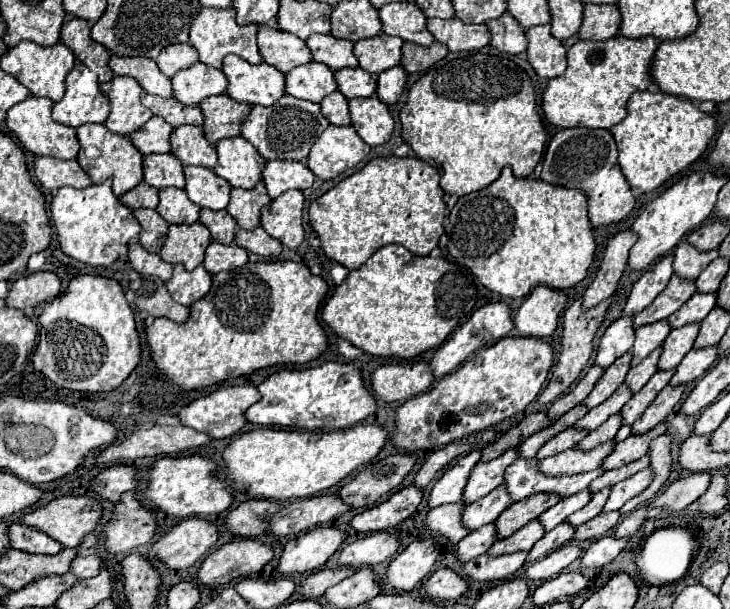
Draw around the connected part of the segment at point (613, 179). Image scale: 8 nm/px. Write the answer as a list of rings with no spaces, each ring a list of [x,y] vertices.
[[[568,128],[560,130],[552,136],[546,146],[544,160],[542,160],[542,180],[564,186],[564,188],[578,188],[588,198],[588,218],[590,224],[606,226],[620,222],[628,212],[634,208],[632,190],[618,166],[618,150],[610,130],[590,130],[590,128]]]

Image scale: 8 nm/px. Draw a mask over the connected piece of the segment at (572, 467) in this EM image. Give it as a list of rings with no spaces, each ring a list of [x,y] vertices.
[[[608,440],[594,450],[578,450],[578,448],[568,448],[560,454],[554,454],[550,458],[540,460],[540,470],[548,476],[560,476],[560,474],[580,474],[588,472],[594,468],[600,468],[604,458],[614,450],[616,442]]]

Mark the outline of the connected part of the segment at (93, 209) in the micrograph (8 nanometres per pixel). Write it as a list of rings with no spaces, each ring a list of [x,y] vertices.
[[[112,182],[92,184],[84,190],[64,186],[58,190],[50,204],[60,250],[66,256],[90,266],[110,266],[118,258],[118,244],[128,244],[128,240],[140,234],[140,224],[134,220],[132,210],[120,204],[110,184]]]

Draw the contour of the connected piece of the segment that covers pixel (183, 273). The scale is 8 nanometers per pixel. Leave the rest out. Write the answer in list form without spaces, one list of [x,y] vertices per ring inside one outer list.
[[[176,264],[172,278],[166,282],[166,290],[170,292],[170,296],[184,306],[190,306],[192,302],[200,300],[210,286],[212,276],[204,270],[204,266],[198,266],[188,272],[184,266]]]

